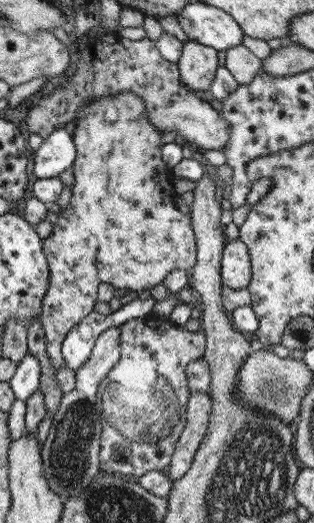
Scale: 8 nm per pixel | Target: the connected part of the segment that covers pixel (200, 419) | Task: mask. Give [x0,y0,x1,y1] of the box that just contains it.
[168,393,212,481]

